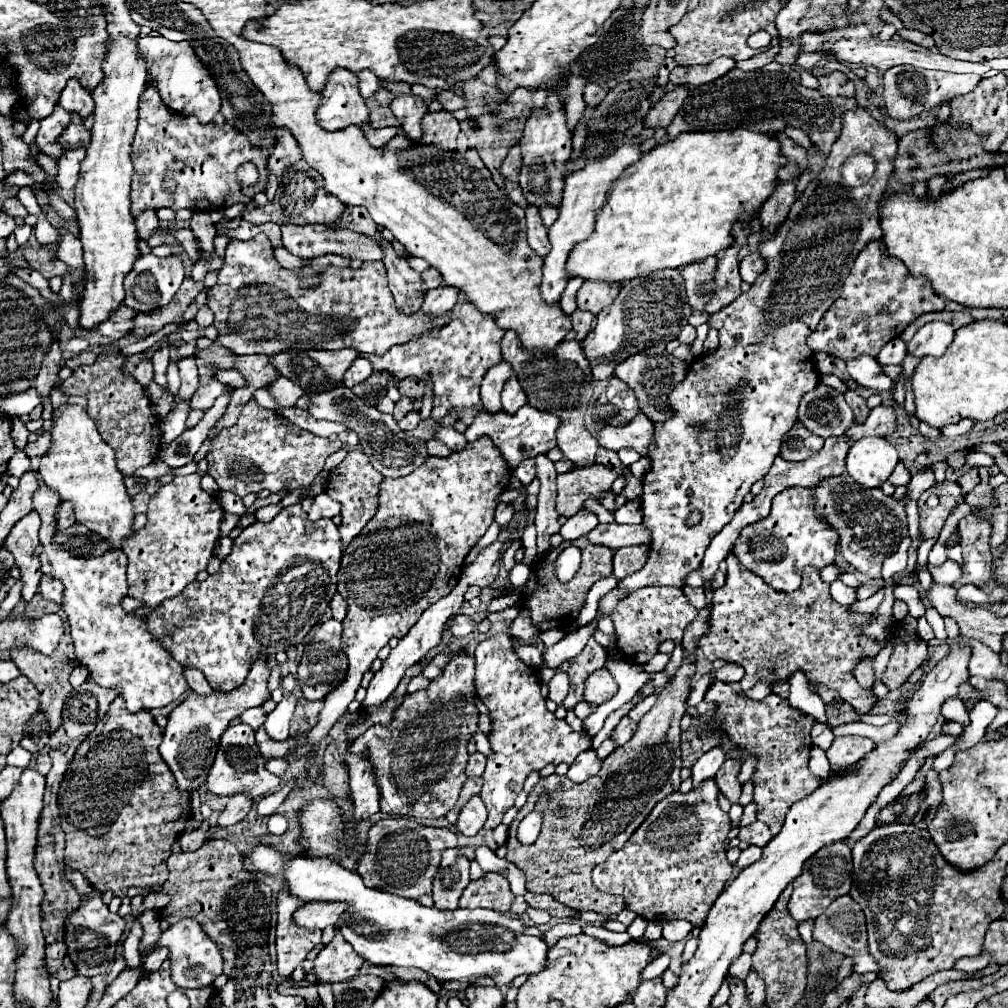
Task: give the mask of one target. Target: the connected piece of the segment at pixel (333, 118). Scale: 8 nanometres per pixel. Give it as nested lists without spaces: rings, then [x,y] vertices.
[[[336,68],[336,70],[328,76],[326,86],[324,86],[324,90],[322,90],[320,94],[322,94],[322,100],[320,100],[318,110],[316,110],[316,120],[318,120],[318,124],[320,124],[324,130],[328,130],[328,132],[344,130],[346,126],[356,124],[356,126],[362,126],[362,128],[364,128],[368,142],[370,142],[372,146],[376,146],[376,148],[382,148],[388,140],[392,140],[396,134],[402,132],[400,128],[380,128],[380,130],[374,130],[374,128],[368,124],[368,108],[366,108],[364,98],[362,98],[360,92],[358,92],[358,78],[356,78],[356,74],[350,72],[350,70]]]

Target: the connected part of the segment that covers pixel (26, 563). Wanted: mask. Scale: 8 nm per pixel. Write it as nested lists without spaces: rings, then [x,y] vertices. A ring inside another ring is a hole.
[[[36,514],[24,516],[8,534],[4,546],[14,554],[16,566],[22,576],[22,600],[28,602],[36,592],[38,592],[38,582],[42,576],[40,570],[40,558],[36,548],[40,546],[38,540],[38,528],[40,528],[40,518]]]

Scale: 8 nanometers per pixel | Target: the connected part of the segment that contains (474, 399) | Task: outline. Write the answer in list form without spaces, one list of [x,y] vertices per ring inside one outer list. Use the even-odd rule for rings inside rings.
[[[460,292],[460,300],[458,306],[452,310],[452,322],[444,328],[444,330],[434,330],[432,334],[424,334],[424,338],[418,338],[414,342],[408,342],[404,346],[392,346],[392,350],[388,350],[388,354],[384,354],[382,358],[376,358],[376,356],[368,356],[368,360],[372,362],[374,370],[388,370],[392,372],[396,378],[408,378],[408,376],[414,376],[414,378],[420,378],[420,380],[430,380],[432,382],[432,394],[434,398],[442,398],[446,396],[446,412],[444,416],[450,412],[450,410],[456,410],[456,414],[460,416],[460,420],[470,426],[476,412],[482,410],[482,402],[480,402],[480,384],[482,384],[482,378],[484,374],[488,372],[488,368],[500,364],[504,358],[502,358],[502,352],[500,352],[500,342],[506,334],[506,330],[498,328],[494,318],[490,314],[482,314],[470,300],[464,298],[464,294]]]

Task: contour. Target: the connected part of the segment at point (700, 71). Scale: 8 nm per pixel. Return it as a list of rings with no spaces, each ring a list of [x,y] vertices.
[[[716,58],[714,62],[706,66],[676,66],[670,74],[670,84],[696,88],[696,86],[714,82],[716,78],[724,76],[726,72],[734,68],[734,64],[736,62],[732,58]]]

